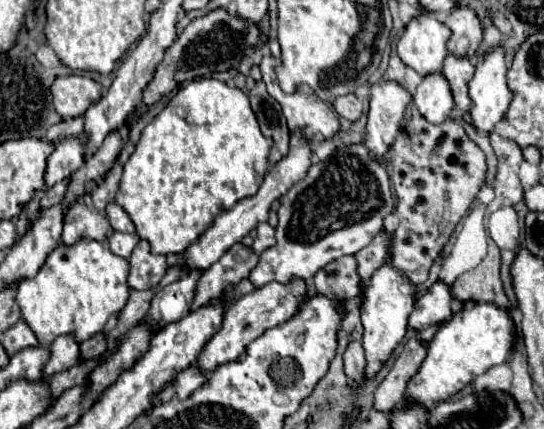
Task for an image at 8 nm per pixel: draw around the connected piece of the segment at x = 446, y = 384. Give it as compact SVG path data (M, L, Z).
M474 302L472 306L462 308L434 334L426 360L408 382L406 400L420 402L422 406L432 408L434 402L450 398L466 384L470 384L476 376L484 374L492 366L504 364L512 352L512 340L514 320L508 310L492 302Z

